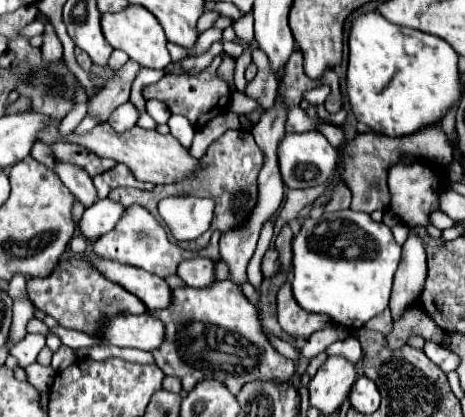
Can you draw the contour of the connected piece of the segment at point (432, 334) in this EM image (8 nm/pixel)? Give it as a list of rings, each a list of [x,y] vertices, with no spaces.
[[[412,307],[404,313],[404,317],[400,321],[394,321],[392,333],[386,337],[388,347],[400,349],[402,345],[406,345],[410,335],[420,335],[426,341],[440,343],[444,337],[444,331],[420,307]]]

